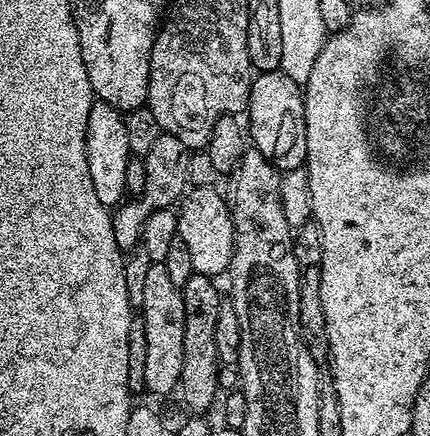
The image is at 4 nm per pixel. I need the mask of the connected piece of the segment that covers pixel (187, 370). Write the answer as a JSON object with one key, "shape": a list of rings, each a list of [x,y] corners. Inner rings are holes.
{"shape":[[[193,274],[182,289],[186,306],[186,338],[182,338],[182,378],[179,391],[184,392],[184,404],[189,413],[204,414],[218,395],[218,374],[221,362],[214,342],[214,326],[218,326],[218,310],[222,303],[217,281],[210,276]]]}

